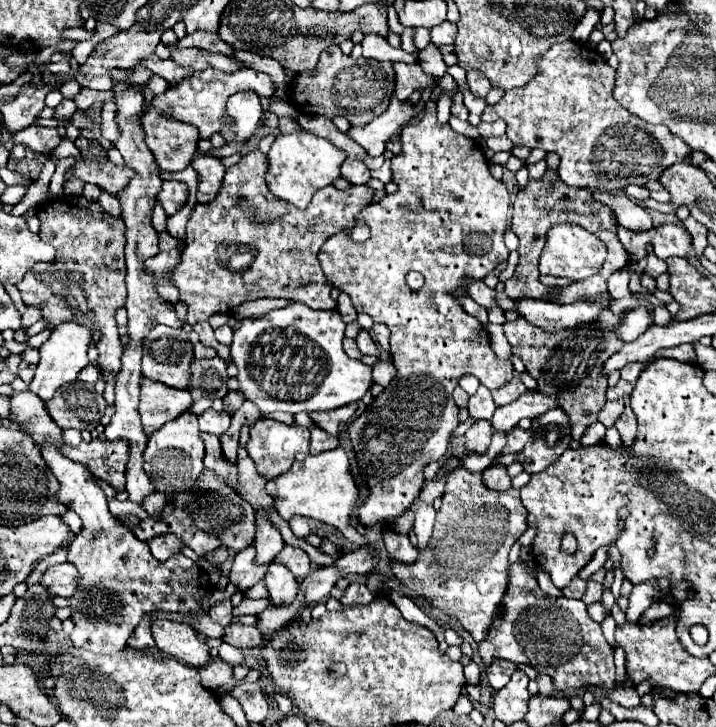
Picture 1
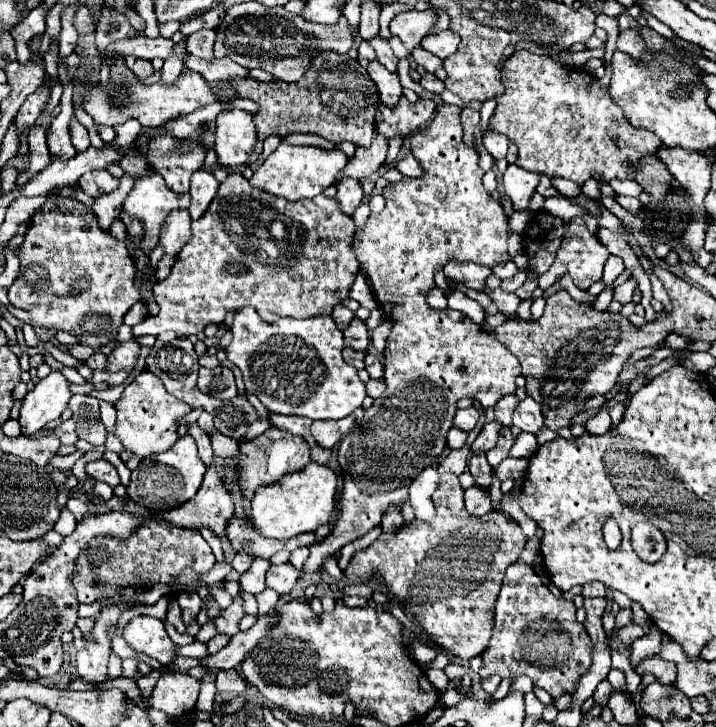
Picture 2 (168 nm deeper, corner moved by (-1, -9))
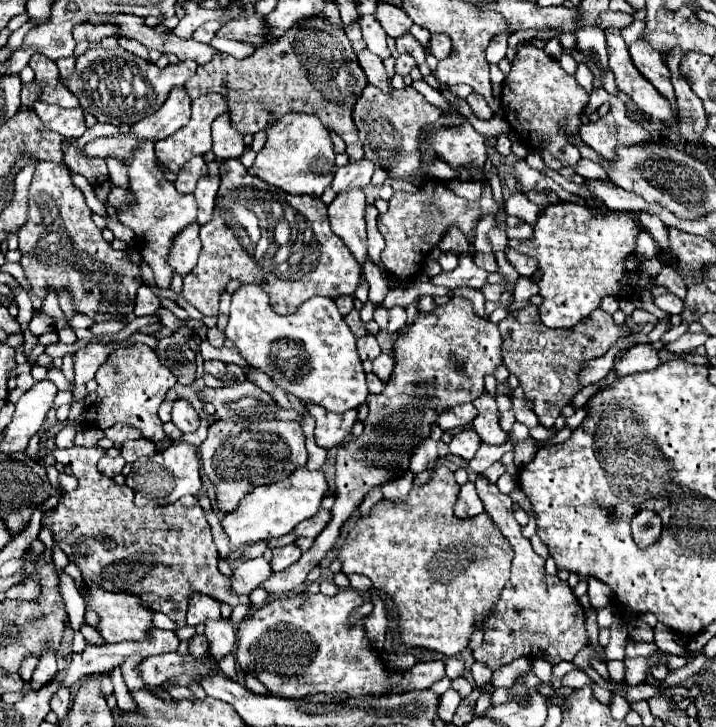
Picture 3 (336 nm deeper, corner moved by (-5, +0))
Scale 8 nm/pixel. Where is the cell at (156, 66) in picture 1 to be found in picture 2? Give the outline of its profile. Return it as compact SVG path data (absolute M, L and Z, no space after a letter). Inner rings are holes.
M125 55L125 65L129 65L129 69L131 69L139 79L145 79L145 77L153 75L153 71L155 71L149 61L139 59L139 57L135 57L135 55Z

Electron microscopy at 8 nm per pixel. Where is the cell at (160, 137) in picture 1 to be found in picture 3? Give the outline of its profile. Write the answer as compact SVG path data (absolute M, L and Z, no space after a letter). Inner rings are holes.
M199 154L199 156L193 156L193 160L189 160L179 172L177 172L177 180L175 180L175 188L179 192L193 192L195 190L195 184L199 178L203 178L207 174L207 162L205 158Z

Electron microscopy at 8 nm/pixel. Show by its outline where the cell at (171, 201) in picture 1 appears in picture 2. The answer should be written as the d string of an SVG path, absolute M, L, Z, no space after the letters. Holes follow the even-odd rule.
M185 209L169 213L163 229L161 229L161 247L169 257L177 257L177 253L189 243L191 237L191 217Z

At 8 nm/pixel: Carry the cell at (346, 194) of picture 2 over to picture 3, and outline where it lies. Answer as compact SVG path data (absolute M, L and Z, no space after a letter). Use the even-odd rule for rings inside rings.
M347 190L335 196L329 204L329 222L333 232L351 248L359 264L367 256L367 234L365 234L365 194L363 190Z

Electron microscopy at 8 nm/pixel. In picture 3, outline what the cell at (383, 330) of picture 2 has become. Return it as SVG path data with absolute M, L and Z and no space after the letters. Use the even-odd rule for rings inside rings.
M393 306L389 308L389 326L387 326L387 332L395 334L401 326L405 326L407 322L407 312L403 306Z

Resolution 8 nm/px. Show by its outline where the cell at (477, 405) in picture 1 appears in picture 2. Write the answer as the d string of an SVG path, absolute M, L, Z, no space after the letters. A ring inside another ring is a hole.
M469 407L469 409L457 409L455 417L453 417L453 427L463 429L463 431L471 431L475 427L475 423L479 421L481 411L477 407Z

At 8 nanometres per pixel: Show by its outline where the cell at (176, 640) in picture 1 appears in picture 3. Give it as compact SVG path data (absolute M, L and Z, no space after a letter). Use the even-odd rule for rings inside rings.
M85 584L91 592L91 600L87 602L87 610L95 610L101 618L99 622L99 632L103 636L105 642L125 642L125 640L147 640L149 638L149 630L153 628L153 610L143 606L143 600L133 596L133 594L125 594L125 592L107 592L101 586L93 586L93 584Z

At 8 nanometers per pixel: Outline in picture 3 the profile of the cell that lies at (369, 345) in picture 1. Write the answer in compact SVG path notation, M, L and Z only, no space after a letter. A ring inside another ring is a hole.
M379 354L379 356L373 360L373 372L375 372L383 382L389 380L391 370L393 370L393 358L391 358L389 354Z

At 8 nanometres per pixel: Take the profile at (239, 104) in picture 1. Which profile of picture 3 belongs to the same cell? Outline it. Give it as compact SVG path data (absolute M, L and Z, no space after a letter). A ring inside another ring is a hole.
M229 112L219 114L213 122L213 152L217 160L239 158L245 152L243 134L233 128Z

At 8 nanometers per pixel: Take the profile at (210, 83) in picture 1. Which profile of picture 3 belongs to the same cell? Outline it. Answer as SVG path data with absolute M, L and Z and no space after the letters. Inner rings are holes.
M89 48L83 56L77 58L75 72L65 80L61 80L81 102L81 106L91 112L99 122L109 122L115 126L135 124L153 112L157 112L167 100L173 88L183 88L183 84L195 76L197 62L185 60L177 64L169 64L159 70L153 62L137 60L137 56L125 52L123 48L103 50Z

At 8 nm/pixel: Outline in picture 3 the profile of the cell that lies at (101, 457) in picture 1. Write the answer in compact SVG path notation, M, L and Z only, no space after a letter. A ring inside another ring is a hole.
M103 456L103 458L99 460L99 470L101 470L105 476L109 476L109 478L113 478L115 474L119 474L119 472L123 470L123 466L125 466L125 458L123 458L123 456L117 456L117 458Z

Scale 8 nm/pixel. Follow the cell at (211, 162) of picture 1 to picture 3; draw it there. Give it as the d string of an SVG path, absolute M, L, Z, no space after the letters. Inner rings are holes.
M205 176L197 182L195 198L197 198L197 210L199 210L199 216L197 216L199 224L205 224L211 220L217 188L219 188L219 176Z

